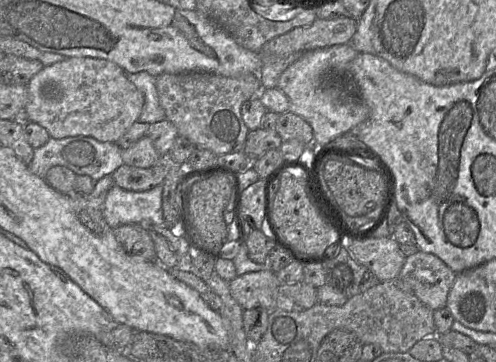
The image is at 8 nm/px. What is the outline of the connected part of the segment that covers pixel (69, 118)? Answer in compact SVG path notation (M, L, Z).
M68 57L63 61L44 66L28 82L28 101L24 108L29 122L44 127L54 139L89 136L100 142L116 143L142 112L143 93L127 78L126 72L112 61L91 57Z

